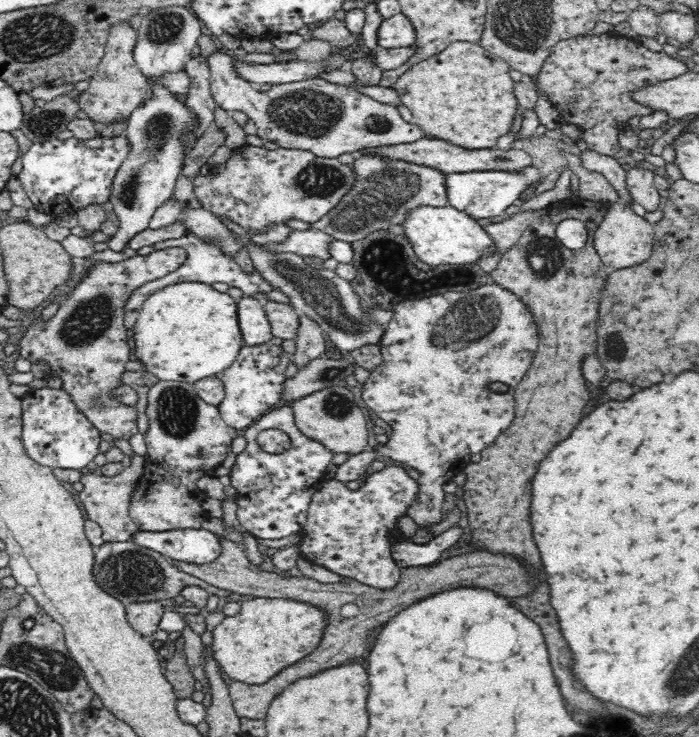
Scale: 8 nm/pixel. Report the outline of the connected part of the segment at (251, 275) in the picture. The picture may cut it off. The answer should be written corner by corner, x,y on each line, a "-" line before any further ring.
186,231
180,238
172,238
155,243
152,244
152,248
155,250
162,250
166,247
180,248
180,252
184,254
184,260
176,271
172,271
162,278
147,282
140,286
138,290
135,290
134,294
126,302
126,310
128,311
139,311
149,296
152,296
152,294
166,286
175,285
180,282
201,282
208,285
214,284
214,282
222,282
222,284
228,284
229,287
232,286
232,288
241,290
244,297
254,297
255,294
268,294
268,292
276,290
276,287
268,279
264,279
262,271
257,270
256,267
252,268
252,272
242,270
233,256
229,256
221,248
220,241
216,241
216,239
199,238
196,234

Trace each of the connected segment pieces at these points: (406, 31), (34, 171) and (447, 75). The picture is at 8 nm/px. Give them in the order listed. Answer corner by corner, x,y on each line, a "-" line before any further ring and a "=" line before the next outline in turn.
402,12
381,22
378,30
378,46
396,48
416,43
416,29
=
97,136
92,140
52,140
36,143
23,154
22,170
16,178
24,187
26,195
38,212
58,217
60,214
76,214
86,204
105,204
109,210
108,198
117,168
128,154
126,137
103,139
=
457,40
451,42
442,52
432,54
428,58
421,60
420,62
415,62
411,64
397,79
396,82
391,86
398,95
400,95
400,100
402,104
410,110
413,119
412,122
416,123
428,136
429,138
434,139
442,139
452,144
465,148
465,149
483,149
483,148
495,148
496,138
498,136
502,136
502,134
508,133
508,128
512,120
514,120
514,115
517,113
515,110
519,102
515,97
513,91
513,82
508,74
508,70
510,70
510,66
506,64
506,61
500,56
496,56
496,54
489,53
483,46
480,46
478,42
468,42

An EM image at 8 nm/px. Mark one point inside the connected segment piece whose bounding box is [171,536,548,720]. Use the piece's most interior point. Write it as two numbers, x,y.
344,638

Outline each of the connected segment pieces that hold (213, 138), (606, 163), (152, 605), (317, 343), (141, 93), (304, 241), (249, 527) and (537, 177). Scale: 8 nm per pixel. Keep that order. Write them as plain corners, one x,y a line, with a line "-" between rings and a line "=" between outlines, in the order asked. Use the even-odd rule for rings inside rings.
210,128
195,140
193,147
185,154
182,176
194,179
199,176
200,168
209,164
208,159
219,146
222,146
226,133
=
587,148
579,154
578,159
586,170
604,175
604,178
617,191
620,202
628,203
632,200
626,188
626,171
622,169
615,157
606,156
=
159,601
135,602
127,605
127,621
134,631
150,638
159,628
159,622
165,613
=
300,314
300,326
295,339
296,349
292,360
298,368
311,360
324,356
326,342
322,328
308,316
=
127,22
112,26
112,30
108,32
104,56
94,74
88,78
88,88
76,93
79,109
92,122
98,122
104,126
114,122
127,122
132,110
149,97
151,90
132,56
136,37
137,32
130,29
=
316,228
307,230
292,230
284,240
270,241
270,244
258,244
258,249
264,253
278,255
281,253
295,253
302,258
311,260
318,257
324,261
331,258
330,246
335,238
=
289,404
268,410
254,424
241,431
241,434
246,438
247,445
242,452
236,454
236,462
229,473
230,484
236,490
233,499
238,505
236,514
239,524
246,533
262,540
280,540
292,534
302,535
312,496
324,486
324,482
330,480
327,470
333,464
334,453
300,431
-
266,429
285,432
291,444
288,450
278,454
264,452
257,443
257,434
=
525,166
519,171
487,170
446,174
448,205
474,219
504,216
505,209
519,200
529,188
542,184
544,174
540,168

